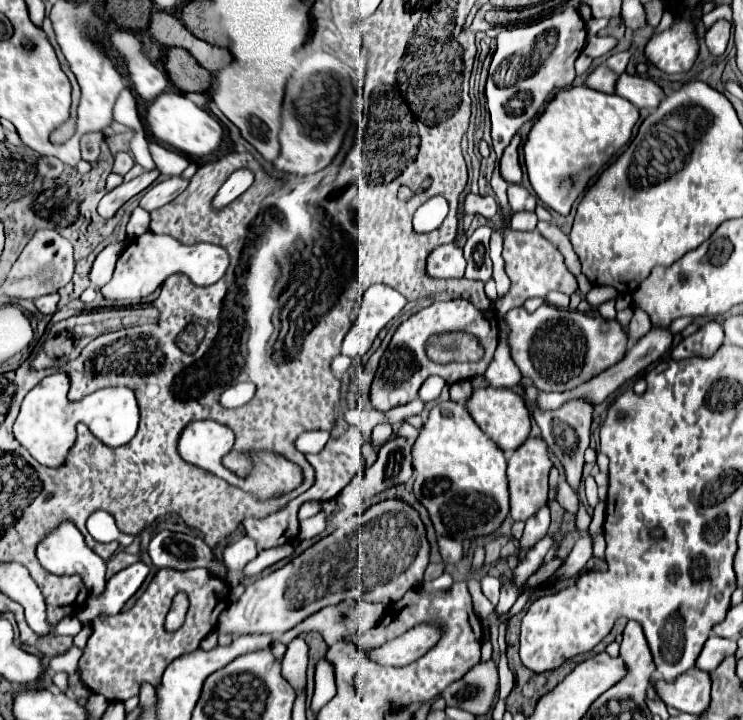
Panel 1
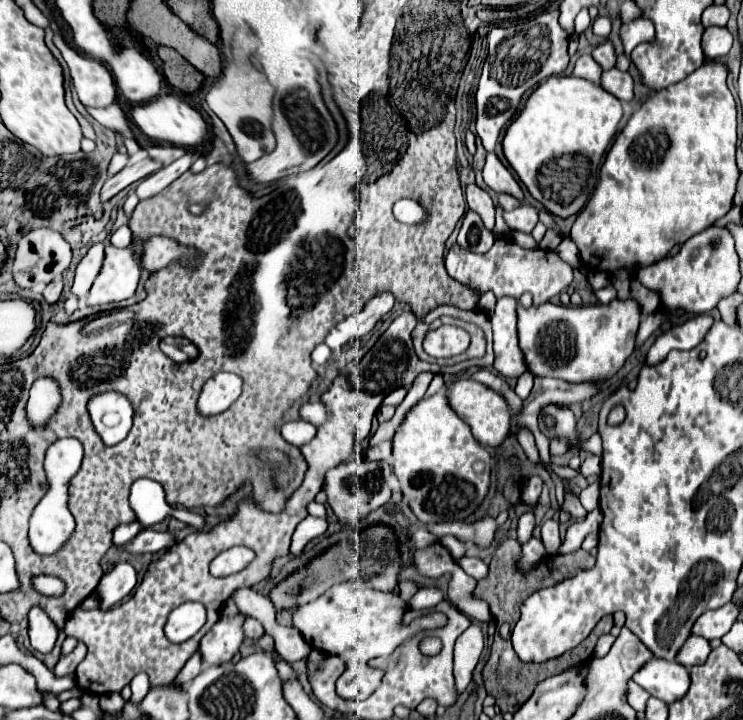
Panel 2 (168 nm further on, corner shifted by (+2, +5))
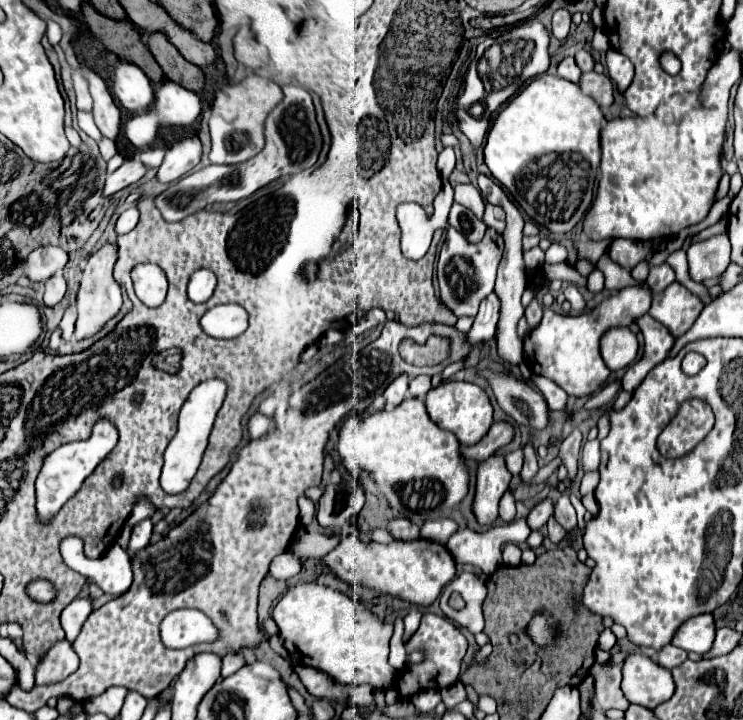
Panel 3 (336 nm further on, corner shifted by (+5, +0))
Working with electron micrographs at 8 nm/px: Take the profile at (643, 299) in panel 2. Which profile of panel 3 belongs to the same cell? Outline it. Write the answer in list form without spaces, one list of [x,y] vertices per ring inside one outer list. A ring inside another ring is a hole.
[[[662,264],[662,266],[652,268],[650,274],[648,274],[648,278],[646,278],[646,284],[648,284],[648,288],[650,288],[652,294],[662,292],[672,282],[674,282],[674,270],[668,264]]]

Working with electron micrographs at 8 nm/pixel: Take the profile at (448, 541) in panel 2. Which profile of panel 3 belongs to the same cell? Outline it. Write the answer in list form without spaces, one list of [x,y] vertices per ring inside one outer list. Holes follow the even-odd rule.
[[[522,518],[520,522],[494,526],[486,532],[474,532],[468,528],[458,530],[454,536],[450,536],[446,548],[456,564],[474,564],[486,576],[490,576],[503,564],[502,546],[508,542],[520,544],[528,536],[530,528],[526,524],[526,518]]]

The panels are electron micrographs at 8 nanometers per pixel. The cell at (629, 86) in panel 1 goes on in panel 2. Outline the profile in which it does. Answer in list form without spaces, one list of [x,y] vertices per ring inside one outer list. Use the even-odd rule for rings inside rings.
[[[609,69],[601,73],[601,83],[599,83],[607,93],[615,95],[621,103],[627,103],[633,99],[633,79],[629,73],[623,73],[619,69]]]

